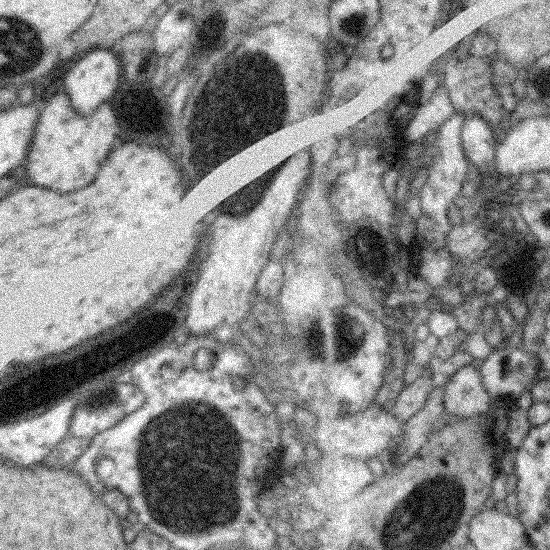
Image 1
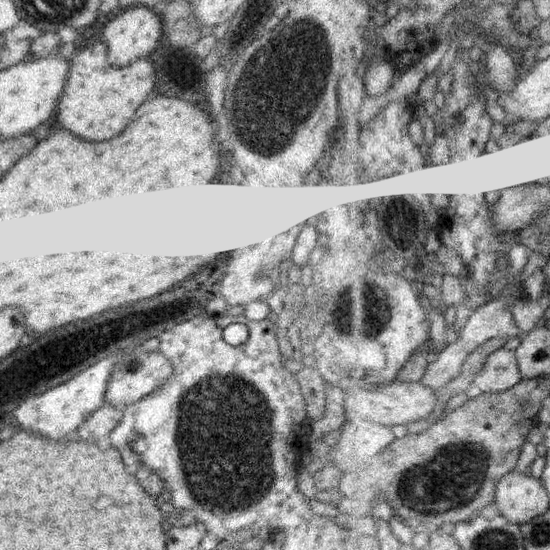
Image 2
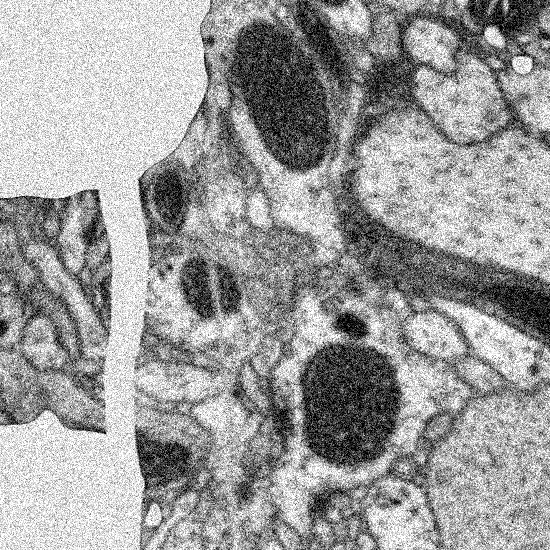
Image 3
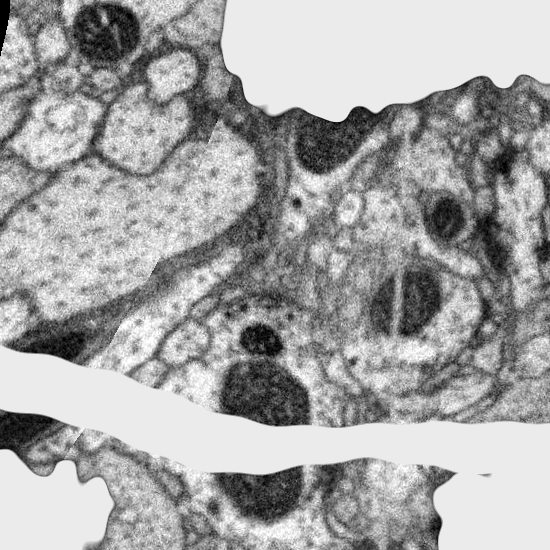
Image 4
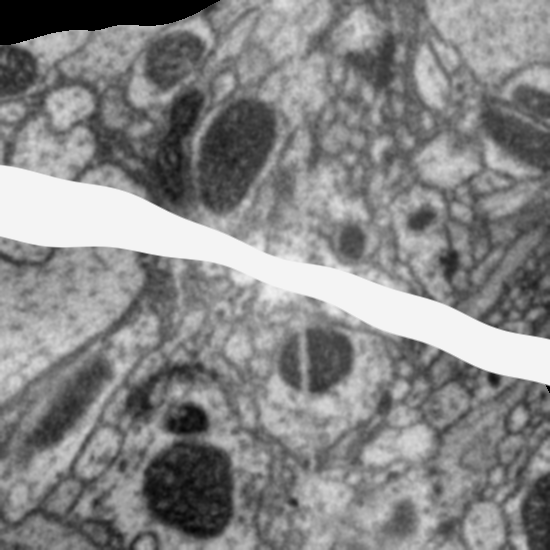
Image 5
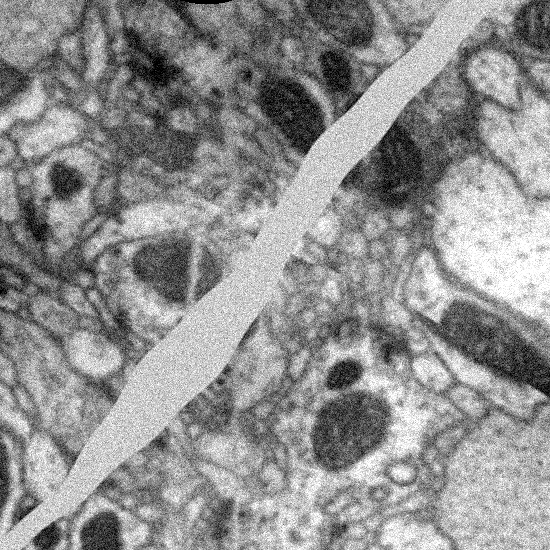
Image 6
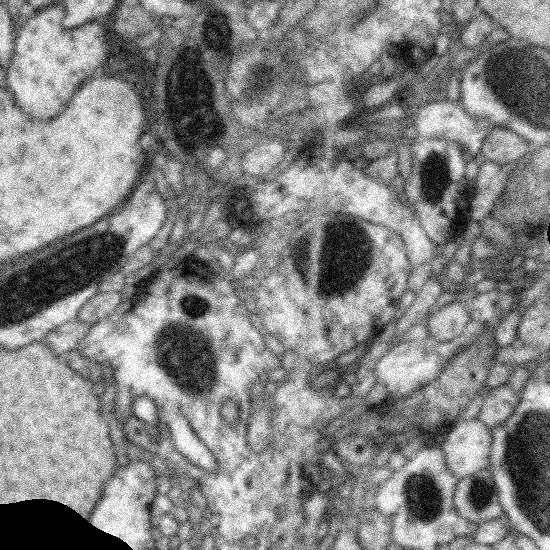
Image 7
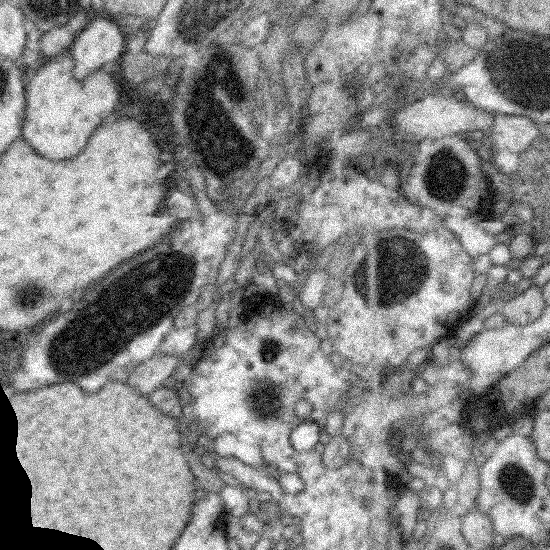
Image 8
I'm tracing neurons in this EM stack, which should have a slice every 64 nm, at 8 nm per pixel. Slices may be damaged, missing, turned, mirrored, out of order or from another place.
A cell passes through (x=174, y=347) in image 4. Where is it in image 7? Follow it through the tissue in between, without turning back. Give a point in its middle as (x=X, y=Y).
(x=102, y=305)

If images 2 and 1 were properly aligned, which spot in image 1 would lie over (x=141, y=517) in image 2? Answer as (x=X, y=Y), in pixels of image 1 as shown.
(x=105, y=533)

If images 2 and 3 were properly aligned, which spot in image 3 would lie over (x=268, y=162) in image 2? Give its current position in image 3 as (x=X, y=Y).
(x=290, y=175)

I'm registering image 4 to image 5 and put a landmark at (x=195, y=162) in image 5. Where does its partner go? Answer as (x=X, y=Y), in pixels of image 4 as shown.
(x=300, y=120)

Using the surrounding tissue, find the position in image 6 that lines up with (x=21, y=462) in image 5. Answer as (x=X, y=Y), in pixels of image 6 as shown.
(x=537, y=381)

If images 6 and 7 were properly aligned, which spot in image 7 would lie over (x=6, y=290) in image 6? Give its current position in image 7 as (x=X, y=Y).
(x=485, y=300)

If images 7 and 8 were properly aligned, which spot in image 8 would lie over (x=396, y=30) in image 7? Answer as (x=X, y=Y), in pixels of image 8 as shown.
(x=387, y=22)

